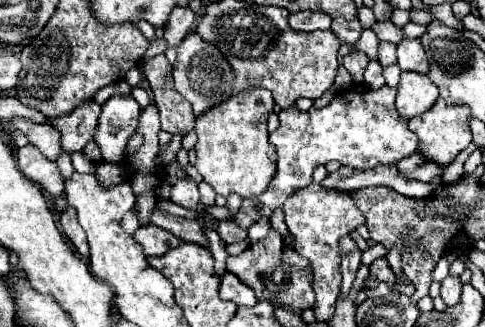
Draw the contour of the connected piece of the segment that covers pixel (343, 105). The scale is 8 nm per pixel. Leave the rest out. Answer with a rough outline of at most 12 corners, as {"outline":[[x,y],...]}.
{"outline":[[396,88],[284,108],[278,172],[234,216],[248,230],[312,182],[316,166],[396,164],[418,136]]}

